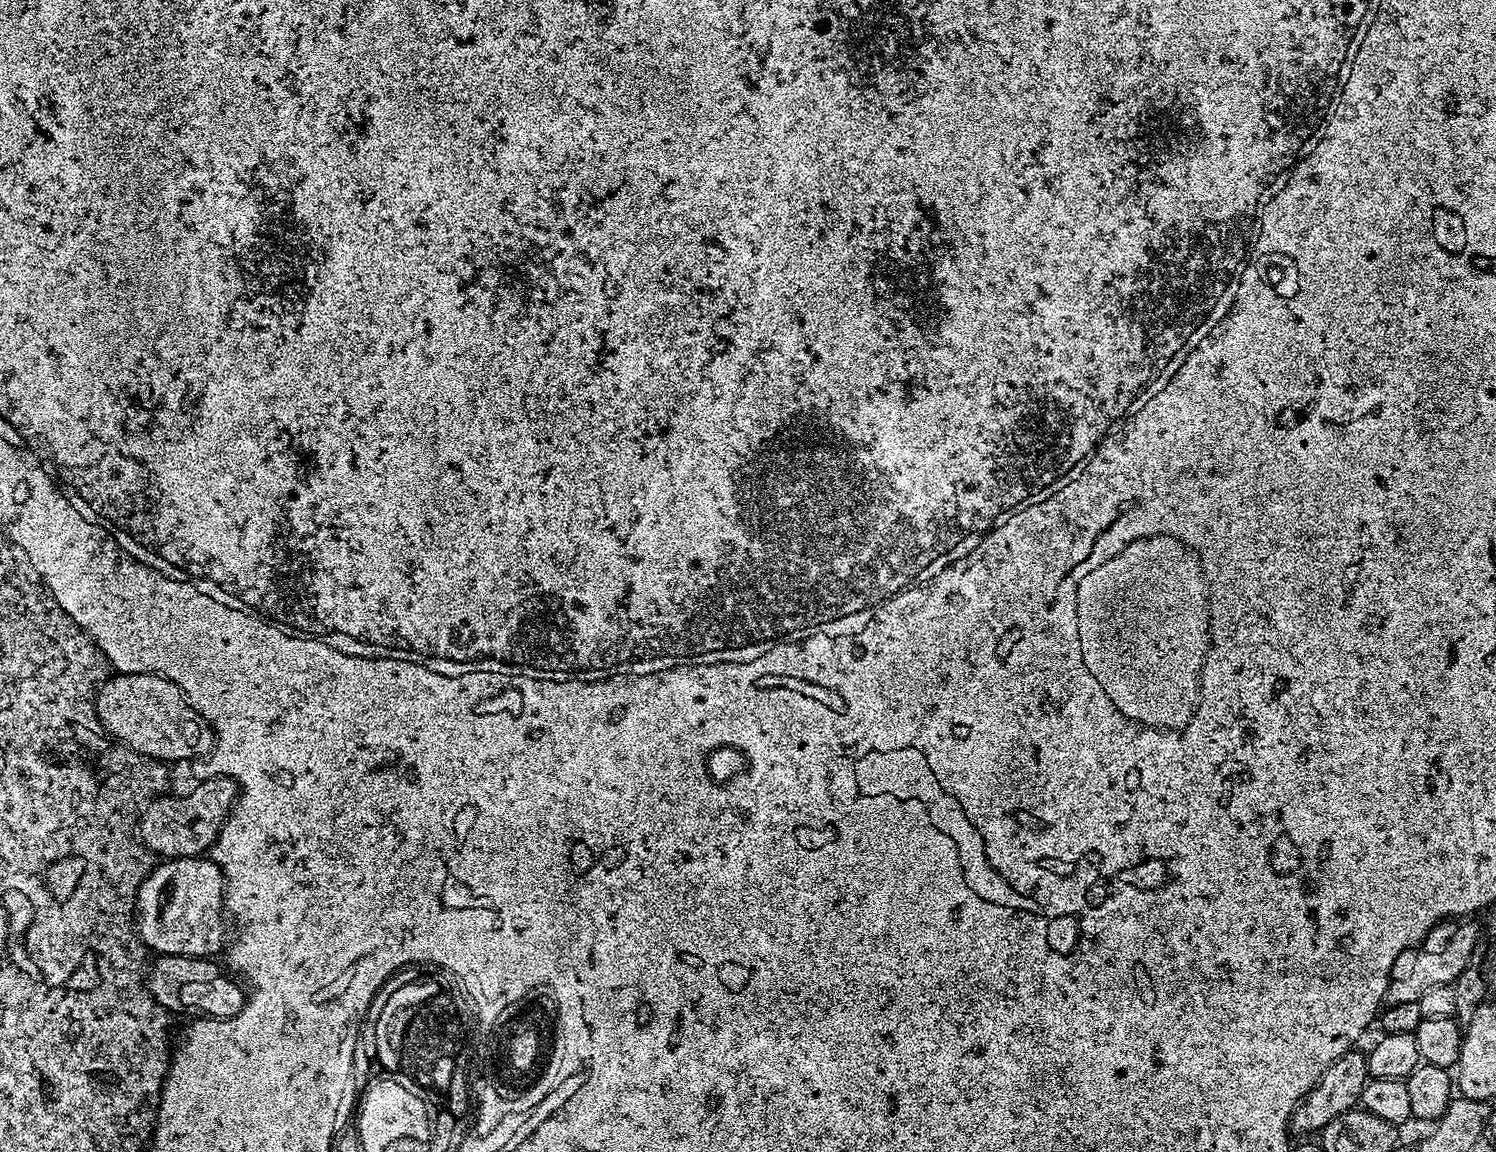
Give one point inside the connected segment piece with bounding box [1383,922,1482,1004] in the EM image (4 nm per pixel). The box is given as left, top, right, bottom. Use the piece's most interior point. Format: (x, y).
(1436, 966)

